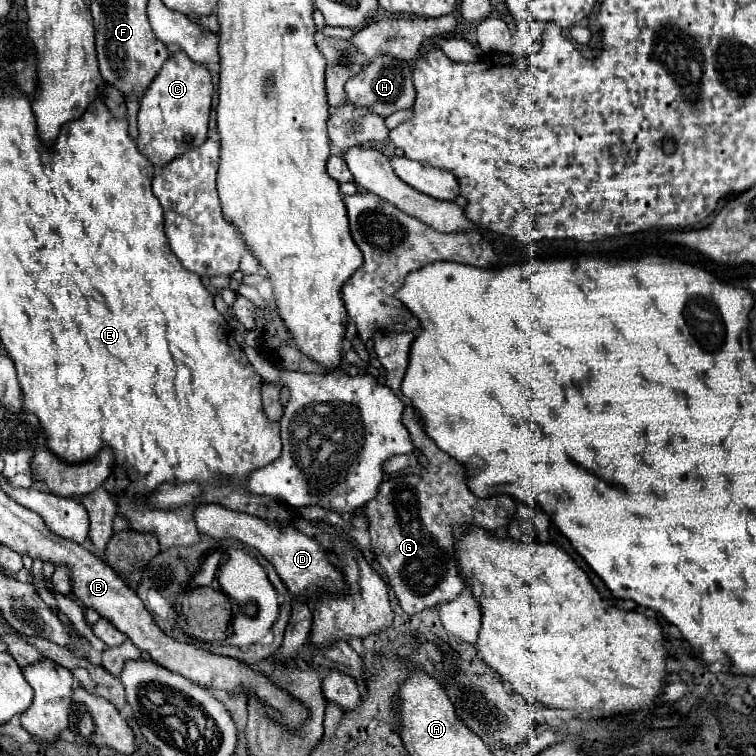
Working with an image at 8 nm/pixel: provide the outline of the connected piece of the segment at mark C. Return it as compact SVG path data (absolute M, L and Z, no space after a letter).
M174 52L150 88L146 90L144 98L140 100L138 112L138 150L146 156L154 166L166 166L170 160L178 158L180 154L188 152L190 148L198 148L208 138L208 118L212 106L212 76L206 66L192 62L186 52Z

